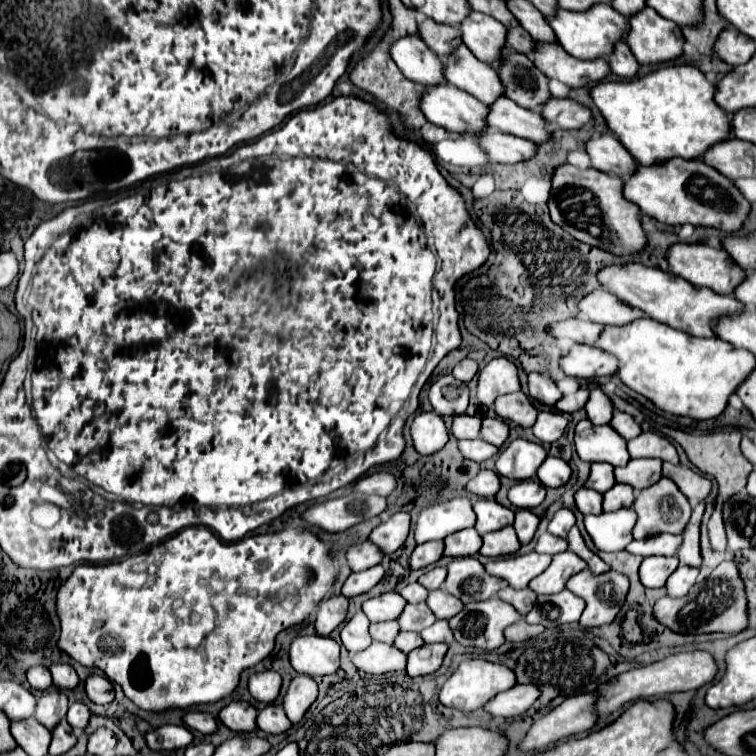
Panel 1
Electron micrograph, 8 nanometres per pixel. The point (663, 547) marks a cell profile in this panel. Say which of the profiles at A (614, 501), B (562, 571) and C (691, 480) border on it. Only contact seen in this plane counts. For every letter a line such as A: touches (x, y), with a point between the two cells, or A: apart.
A: apart
B: apart
C: apart

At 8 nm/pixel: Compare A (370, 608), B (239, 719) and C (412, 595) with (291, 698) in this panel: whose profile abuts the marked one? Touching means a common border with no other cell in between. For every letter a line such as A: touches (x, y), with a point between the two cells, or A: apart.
A: apart
B: apart
C: apart

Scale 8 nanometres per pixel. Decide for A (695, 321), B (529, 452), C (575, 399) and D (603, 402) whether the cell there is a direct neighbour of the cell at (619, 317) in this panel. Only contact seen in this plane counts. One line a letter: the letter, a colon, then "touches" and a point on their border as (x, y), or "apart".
A: touches (622, 302)
B: apart
C: apart
D: apart

